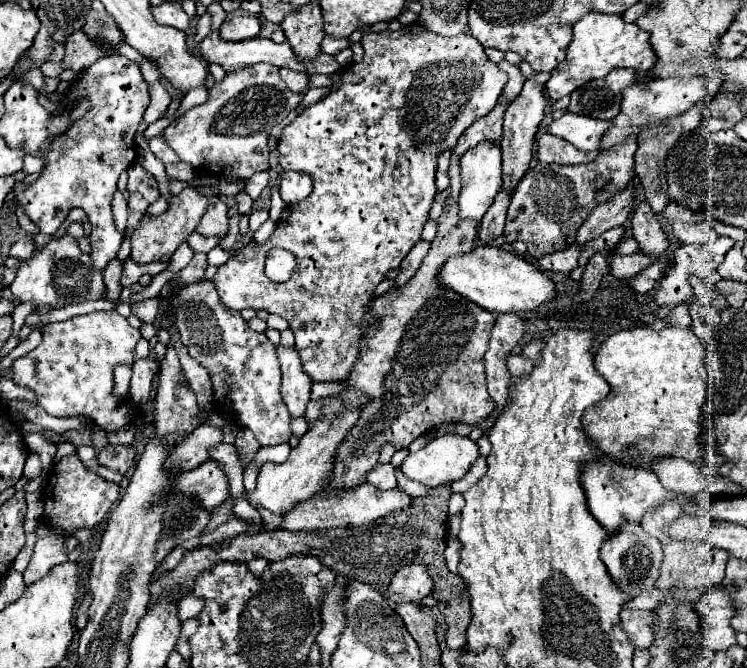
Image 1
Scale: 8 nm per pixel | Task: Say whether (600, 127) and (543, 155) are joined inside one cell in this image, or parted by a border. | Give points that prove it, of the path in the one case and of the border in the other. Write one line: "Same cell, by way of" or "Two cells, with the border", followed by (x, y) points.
Two cells, with the border (547, 132), (550, 135), (554, 135), (554, 137), (565, 139), (580, 151), (599, 151)

